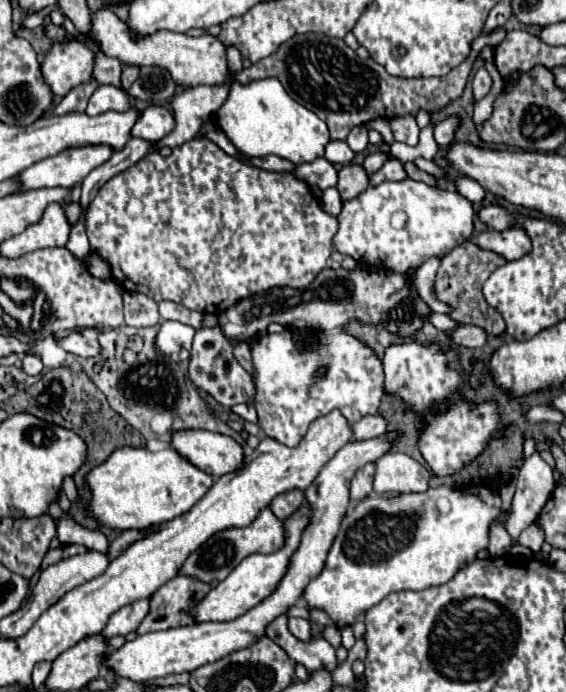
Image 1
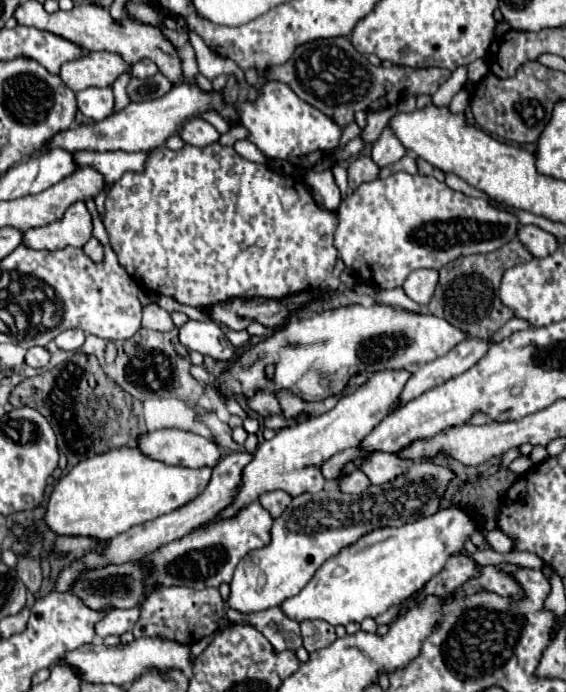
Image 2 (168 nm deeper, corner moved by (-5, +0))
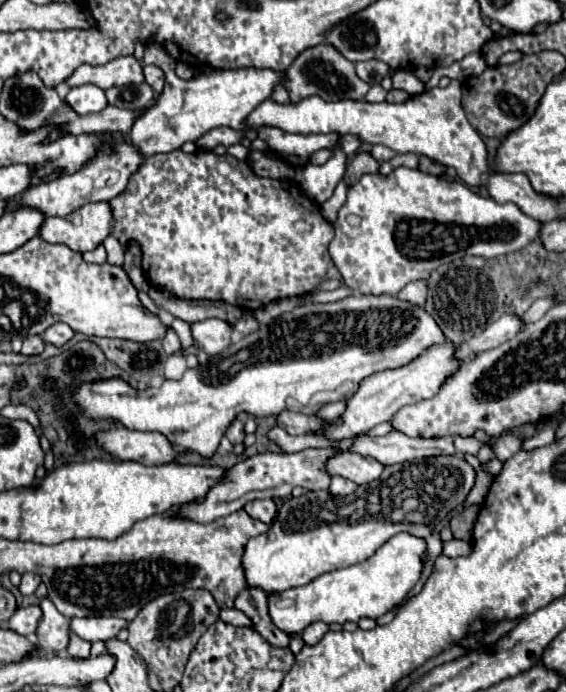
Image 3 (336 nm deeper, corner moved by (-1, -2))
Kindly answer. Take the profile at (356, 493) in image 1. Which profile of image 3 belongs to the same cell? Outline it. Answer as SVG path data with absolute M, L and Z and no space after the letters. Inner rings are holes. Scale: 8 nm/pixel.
M332 477L332 483L330 483L330 487L328 487L328 491L332 493L332 495L340 495L340 497L346 497L346 495L352 495L354 491L356 491L356 483L354 481L348 481L348 479L344 479L344 477Z

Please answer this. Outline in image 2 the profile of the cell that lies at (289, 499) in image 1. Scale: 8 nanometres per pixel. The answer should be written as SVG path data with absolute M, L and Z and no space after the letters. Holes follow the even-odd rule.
M268 491L268 493L264 493L264 495L260 495L260 505L276 519L286 507L288 507L288 503L292 501L292 497L288 495L288 493L284 493L284 491Z

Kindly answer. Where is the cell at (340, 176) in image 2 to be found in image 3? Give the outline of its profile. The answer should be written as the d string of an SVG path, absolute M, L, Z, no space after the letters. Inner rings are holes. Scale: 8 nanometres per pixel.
M340 181L338 187L336 187L336 191L334 191L334 195L322 205L322 215L324 215L330 223L334 223L334 221L336 221L336 213L338 213L338 209L344 205L344 201L346 201L346 185Z

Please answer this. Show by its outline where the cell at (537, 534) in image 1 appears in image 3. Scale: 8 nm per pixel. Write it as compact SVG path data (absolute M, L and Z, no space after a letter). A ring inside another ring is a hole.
M454 539L444 543L444 555L446 557L460 557L460 555L468 555L472 553L472 543L470 541L462 541L462 539Z

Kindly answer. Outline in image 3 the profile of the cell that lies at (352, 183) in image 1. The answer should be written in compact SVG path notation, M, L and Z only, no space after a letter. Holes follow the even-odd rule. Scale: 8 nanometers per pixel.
M356 153L356 157L346 167L344 183L348 187L352 187L362 175L366 175L366 173L378 173L378 167L380 167L378 161L370 153Z

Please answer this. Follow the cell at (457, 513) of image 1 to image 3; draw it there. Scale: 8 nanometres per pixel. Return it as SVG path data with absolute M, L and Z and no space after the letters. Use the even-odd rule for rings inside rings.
M398 533L388 539L370 559L356 563L346 569L336 569L324 573L304 587L288 589L284 593L274 593L268 597L272 623L284 633L302 633L310 623L346 623L358 621L362 617L378 619L394 605L398 605L406 593L418 583L422 575L426 541L422 537L412 537L410 533Z

